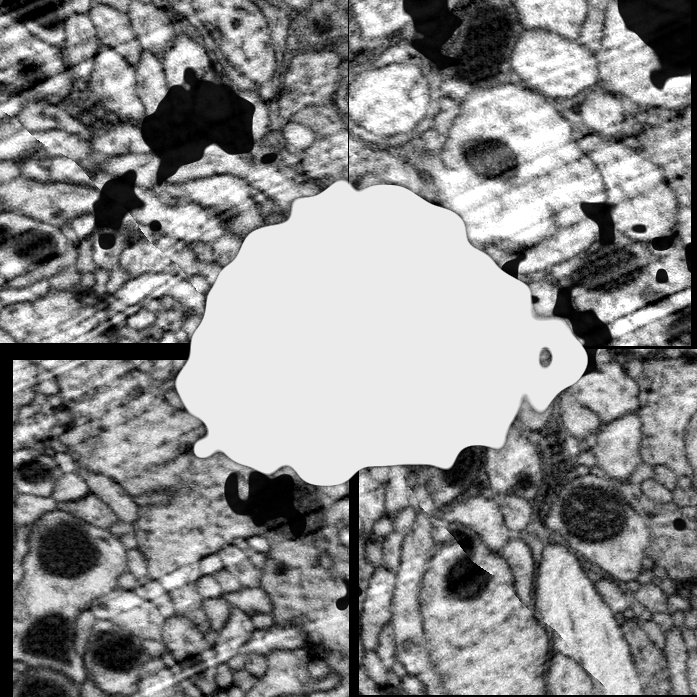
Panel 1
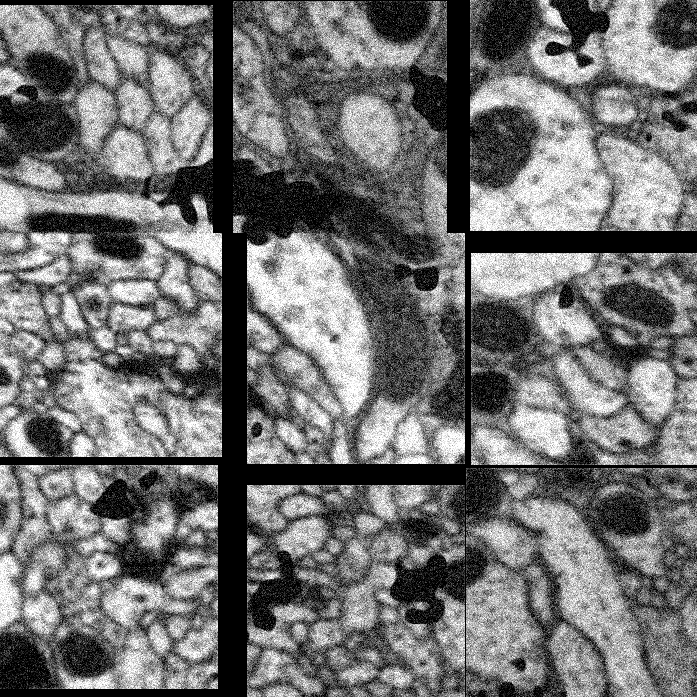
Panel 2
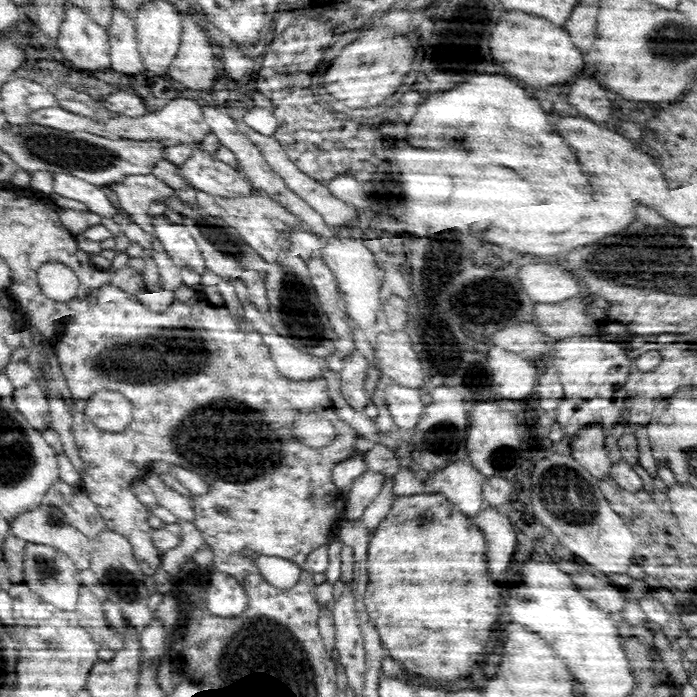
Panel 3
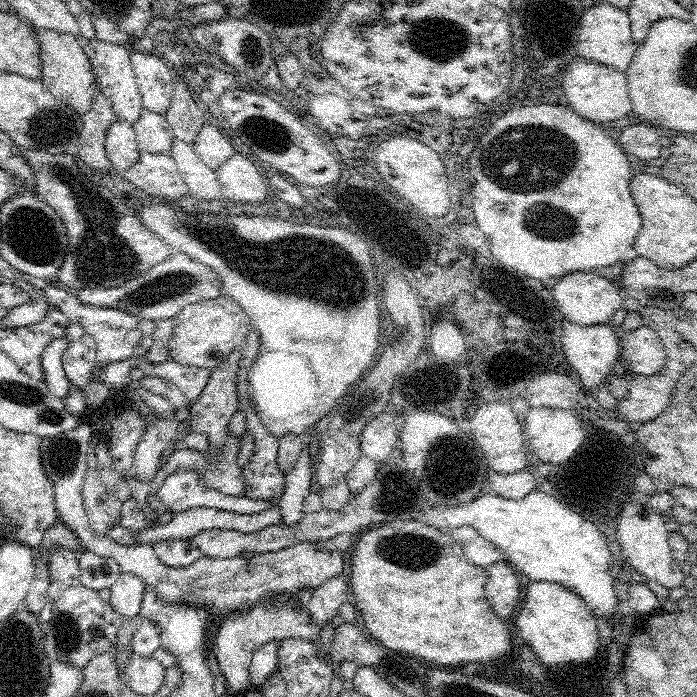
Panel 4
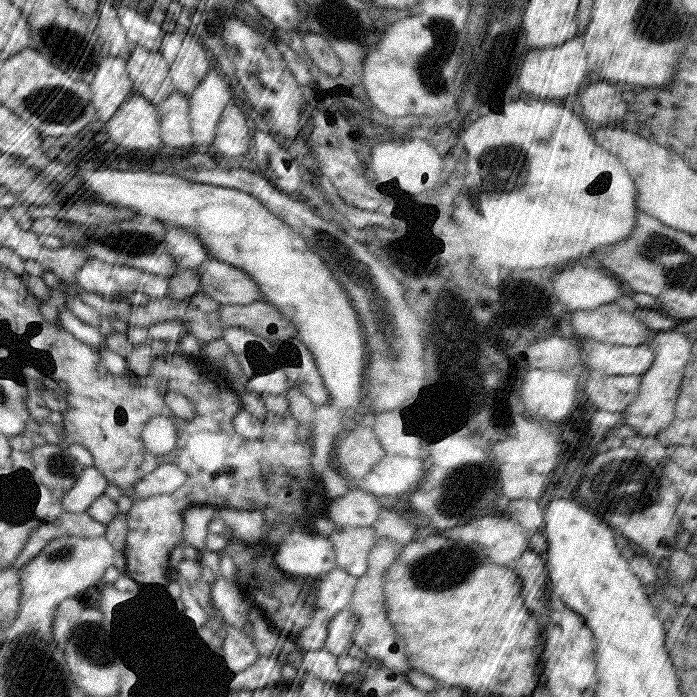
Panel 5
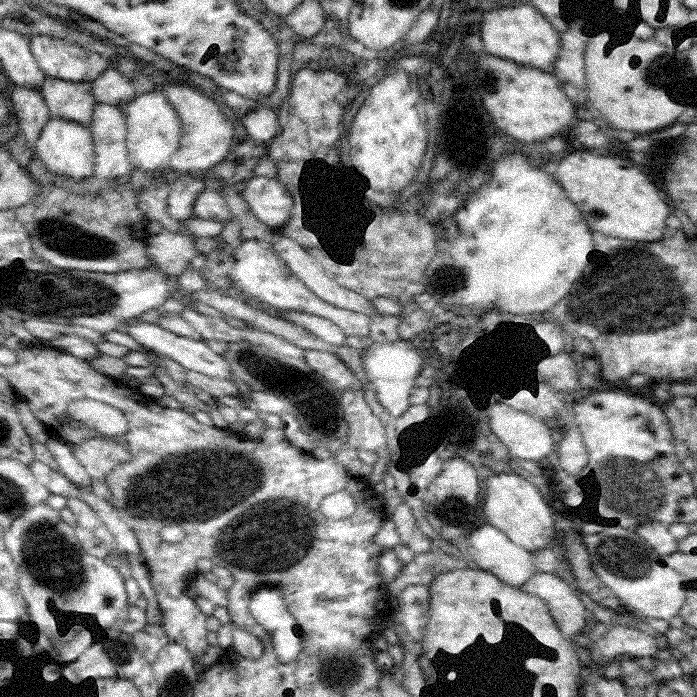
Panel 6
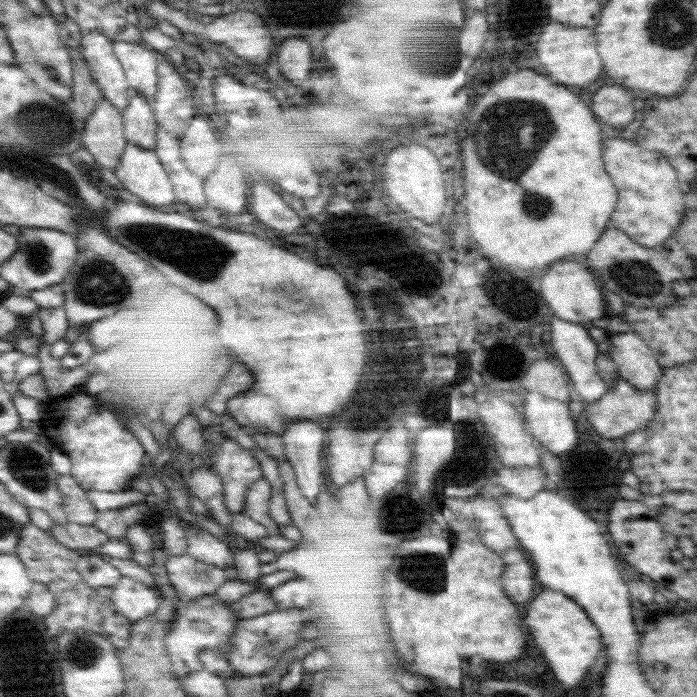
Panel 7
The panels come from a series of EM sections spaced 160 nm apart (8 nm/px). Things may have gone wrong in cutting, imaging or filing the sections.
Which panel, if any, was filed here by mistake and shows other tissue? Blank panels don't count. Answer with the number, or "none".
none

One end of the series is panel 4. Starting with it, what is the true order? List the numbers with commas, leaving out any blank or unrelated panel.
4, 7, 2, 5, 1, 3, 6

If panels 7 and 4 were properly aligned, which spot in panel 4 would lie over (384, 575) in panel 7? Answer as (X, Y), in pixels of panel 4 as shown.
(363, 555)

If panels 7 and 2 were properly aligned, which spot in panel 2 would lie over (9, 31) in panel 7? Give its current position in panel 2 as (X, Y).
(14, 39)

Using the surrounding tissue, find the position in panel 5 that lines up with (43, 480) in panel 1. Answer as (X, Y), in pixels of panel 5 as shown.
(58, 477)

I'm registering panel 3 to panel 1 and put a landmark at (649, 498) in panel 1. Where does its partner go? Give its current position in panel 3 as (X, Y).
(622, 482)

